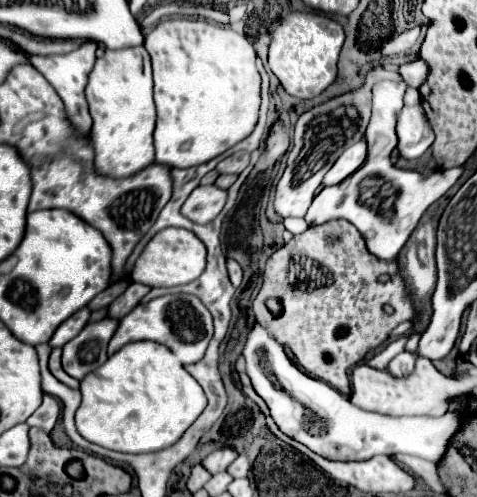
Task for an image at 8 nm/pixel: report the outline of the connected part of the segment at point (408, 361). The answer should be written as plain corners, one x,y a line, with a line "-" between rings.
407,351
399,353
395,359
391,359
391,363
387,365
387,369
395,375
395,377
407,377
411,371
413,371
413,365
415,365
415,357

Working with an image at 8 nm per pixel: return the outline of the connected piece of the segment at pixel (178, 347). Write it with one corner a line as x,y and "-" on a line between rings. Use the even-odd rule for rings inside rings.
165,295
147,305
137,305
127,317
121,319
115,337
109,341
109,355
131,341
157,341
167,345
183,365
197,363
205,357
209,341
213,337
213,317
209,309
195,295

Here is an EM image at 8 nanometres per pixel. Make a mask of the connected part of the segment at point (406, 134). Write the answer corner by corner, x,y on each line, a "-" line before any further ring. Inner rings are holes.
417,93
407,95
405,107
397,119
397,137
397,149
403,159
419,159
435,141
435,135
425,119

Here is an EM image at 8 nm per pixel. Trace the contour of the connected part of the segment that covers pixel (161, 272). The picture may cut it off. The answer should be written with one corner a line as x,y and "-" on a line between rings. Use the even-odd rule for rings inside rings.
169,227
169,229
159,231
149,241
149,245
143,249
143,253
139,255
139,259
131,271
131,281
143,283
149,287
187,285
205,271
205,257
207,257
207,249
195,233
191,233
187,229
179,229
179,227

